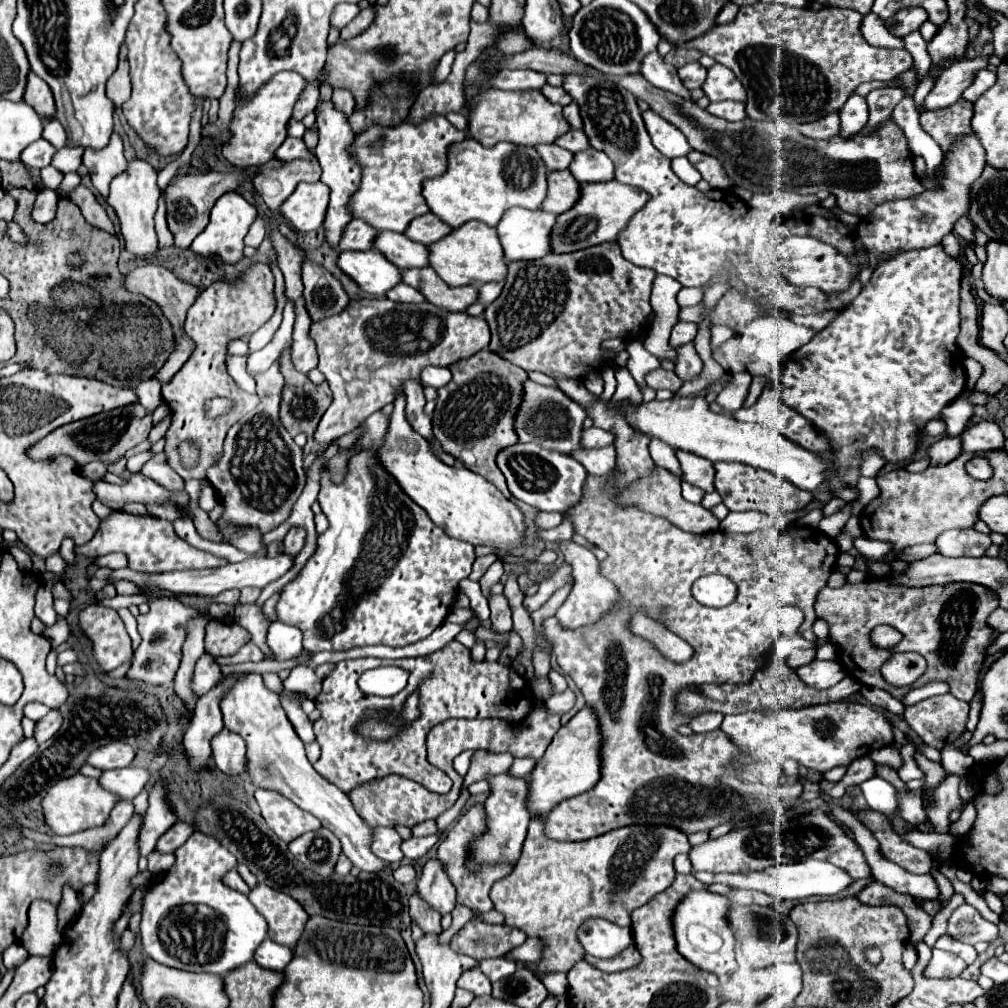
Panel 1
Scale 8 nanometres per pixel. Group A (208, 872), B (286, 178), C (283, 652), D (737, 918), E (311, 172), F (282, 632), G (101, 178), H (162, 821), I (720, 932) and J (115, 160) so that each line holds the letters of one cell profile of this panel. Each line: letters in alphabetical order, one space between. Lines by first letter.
A
B E
C F
D
G J
H
I

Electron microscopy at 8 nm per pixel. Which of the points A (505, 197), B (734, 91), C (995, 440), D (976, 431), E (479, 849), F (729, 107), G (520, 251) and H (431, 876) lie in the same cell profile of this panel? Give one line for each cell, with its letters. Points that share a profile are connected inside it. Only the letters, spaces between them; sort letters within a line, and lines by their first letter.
A
B
C D
E
F
G
H

